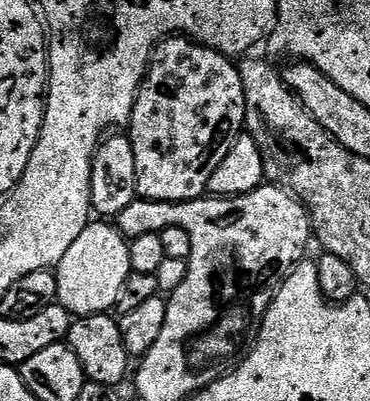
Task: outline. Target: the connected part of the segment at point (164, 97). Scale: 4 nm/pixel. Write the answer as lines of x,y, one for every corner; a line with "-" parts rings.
189,37
163,39
146,70
128,124
128,138
136,157
138,198
157,203
187,203
203,198
212,173
232,153
232,145
244,134
245,125
246,98
235,60

